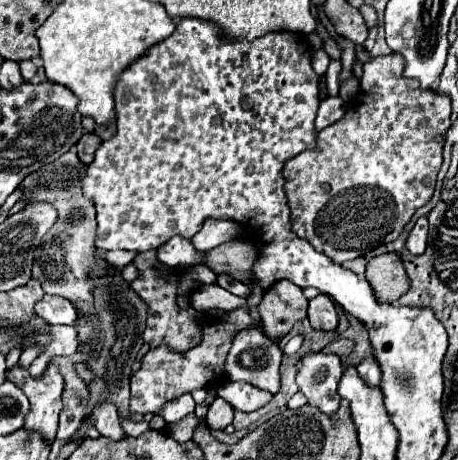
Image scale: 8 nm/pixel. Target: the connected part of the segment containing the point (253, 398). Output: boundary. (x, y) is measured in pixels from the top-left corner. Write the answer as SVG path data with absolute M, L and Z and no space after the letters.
M247 382L223 384L223 386L219 386L217 396L227 400L227 404L231 404L235 410L241 410L241 412L259 410L261 406L265 406L273 398L273 394L259 390Z

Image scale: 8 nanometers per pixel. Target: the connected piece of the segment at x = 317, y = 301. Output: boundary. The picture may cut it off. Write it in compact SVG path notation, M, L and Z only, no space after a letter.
M319 294L309 300L309 322L315 330L335 330L337 328L337 310L329 296Z

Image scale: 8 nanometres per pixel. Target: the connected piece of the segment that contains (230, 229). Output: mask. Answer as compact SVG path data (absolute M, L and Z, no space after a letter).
M207 220L203 228L191 238L193 246L201 252L207 252L227 240L237 238L241 232L241 226L233 220Z

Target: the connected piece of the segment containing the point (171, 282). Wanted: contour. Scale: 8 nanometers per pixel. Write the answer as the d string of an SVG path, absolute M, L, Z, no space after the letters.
M155 250L149 252L141 252L137 254L137 258L133 260L133 264L139 268L141 276L137 280L131 282L131 286L135 288L135 292L147 302L149 306L149 318L147 318L147 328L143 332L143 338L147 344L151 344L153 348L159 344L167 344L171 346L175 352L187 352L189 348L193 348L195 344L199 344L199 312L195 312L193 308L189 310L179 310L177 306L177 286L179 286L179 276L171 274L167 278L157 276L155 264L159 264L159 260L155 260Z

